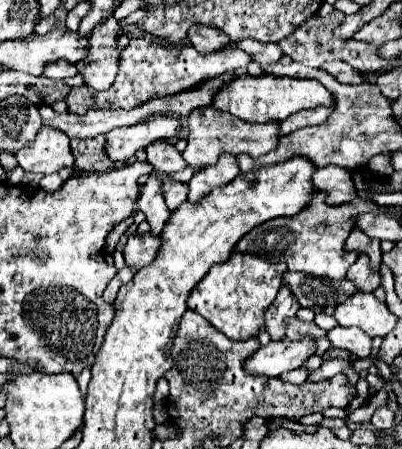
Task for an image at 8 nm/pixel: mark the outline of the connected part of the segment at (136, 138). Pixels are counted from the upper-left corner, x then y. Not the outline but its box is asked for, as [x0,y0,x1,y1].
[106,116,182,162]

